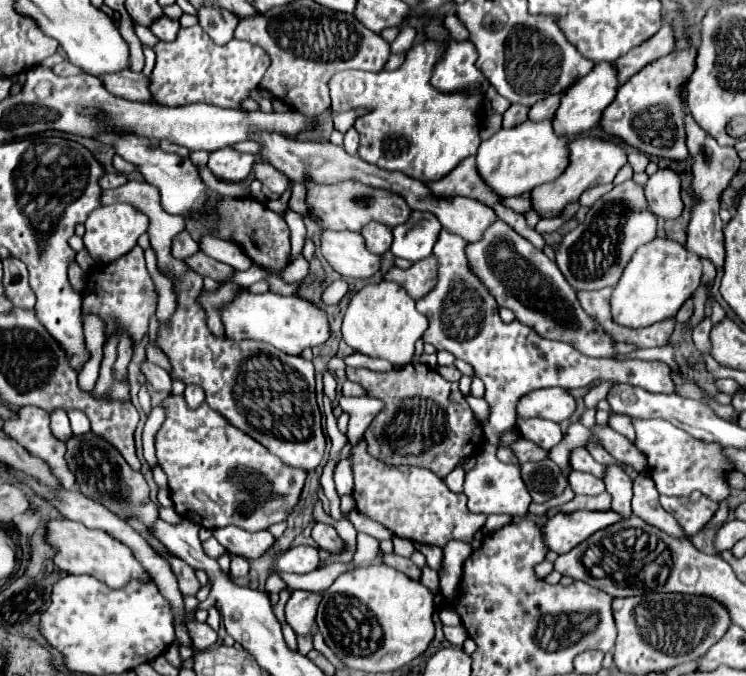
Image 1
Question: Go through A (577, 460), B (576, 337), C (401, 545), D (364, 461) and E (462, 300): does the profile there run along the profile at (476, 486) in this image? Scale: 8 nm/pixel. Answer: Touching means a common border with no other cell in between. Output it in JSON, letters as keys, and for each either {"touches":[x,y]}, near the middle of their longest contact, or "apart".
{"A":"apart","B":"apart","C":"apart","D":{"touches":[468,509]},"E":{"touches":[491,443]}}

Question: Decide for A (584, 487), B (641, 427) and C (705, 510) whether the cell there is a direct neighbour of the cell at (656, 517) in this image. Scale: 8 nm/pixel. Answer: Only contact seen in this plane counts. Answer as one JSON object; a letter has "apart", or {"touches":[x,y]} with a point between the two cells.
{"A":"apart","B":{"touches":[653,482]},"C":{"touches":[672,515]}}

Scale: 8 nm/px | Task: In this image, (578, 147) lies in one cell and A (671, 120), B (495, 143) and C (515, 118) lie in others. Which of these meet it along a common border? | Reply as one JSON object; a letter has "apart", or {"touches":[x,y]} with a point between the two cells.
{"A":{"touches":[618,139]},"B":{"touches":[561,172]},"C":"apart"}

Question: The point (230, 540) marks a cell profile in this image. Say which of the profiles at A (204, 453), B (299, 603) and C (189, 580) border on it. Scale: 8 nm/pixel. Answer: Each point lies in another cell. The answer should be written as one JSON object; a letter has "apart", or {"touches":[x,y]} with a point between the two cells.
{"A":{"touches":[240,527]},"B":"apart","C":"apart"}

